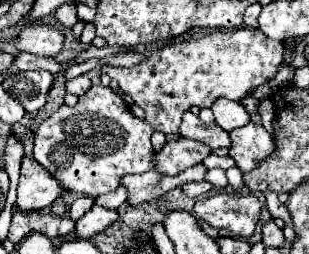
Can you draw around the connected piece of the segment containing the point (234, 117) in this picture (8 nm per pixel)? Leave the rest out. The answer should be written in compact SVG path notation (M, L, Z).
M217 99L211 109L215 113L215 123L219 123L225 131L233 131L251 121L245 107L241 103L229 101L229 99Z

